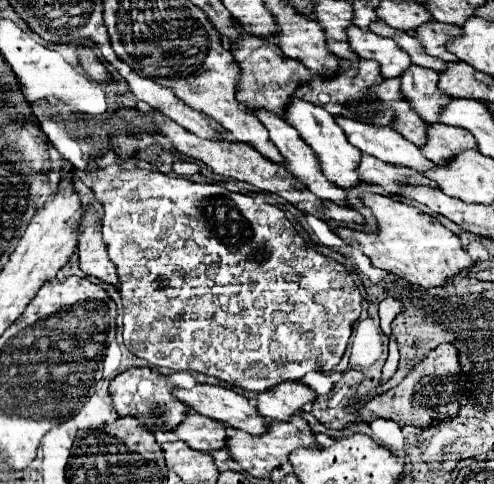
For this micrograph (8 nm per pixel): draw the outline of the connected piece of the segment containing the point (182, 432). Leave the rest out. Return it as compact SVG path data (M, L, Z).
M187 412L183 424L179 424L179 428L175 428L173 434L193 450L201 452L225 448L225 438L227 438L223 424L207 416L201 416L197 412Z

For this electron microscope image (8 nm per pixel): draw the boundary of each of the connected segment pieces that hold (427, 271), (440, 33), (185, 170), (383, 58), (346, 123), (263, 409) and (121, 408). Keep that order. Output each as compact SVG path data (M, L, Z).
M365 192L361 200L367 208L373 210L373 216L377 220L377 230L363 232L351 228L335 228L335 232L341 240L345 240L345 244L351 244L353 248L361 250L371 260L373 266L393 272L401 278L407 278L411 284L419 284L423 288L439 286L457 272L473 266L473 260L461 248L459 238L453 232L449 232L437 218L421 212L411 204L393 200L391 196Z
M429 20L427 24L423 24L423 28L415 28L415 32L411 32L411 34L421 42L421 46L425 48L425 52L429 56L451 62L451 60L457 60L457 56L445 50L445 40L449 36L459 36L459 32L461 32L461 28Z
M177 160L173 164L173 172L179 176L189 176L189 174L197 174L199 172L199 164L197 162L189 162L189 160Z
M355 24L347 26L347 36L347 42L357 56L379 62L383 78L401 76L411 66L409 56L391 38L377 36L371 30L361 30Z
M335 116L335 122L343 128L347 140L365 154L371 154L383 162L409 166L417 172L433 168L433 162L427 160L415 144L405 140L393 128L375 128L371 124L347 120L345 116Z
M285 382L257 394L257 410L267 420L289 420L303 404L313 402L317 394L301 382Z
M145 366L145 368L129 368L117 374L109 384L109 394L113 398L113 406L119 416L127 414L137 416L141 418L141 424L145 424L149 430L155 430L155 426L159 426L159 430L171 430L183 420L185 412L189 410L183 402L171 396L171 388L173 384L169 384L165 376Z

